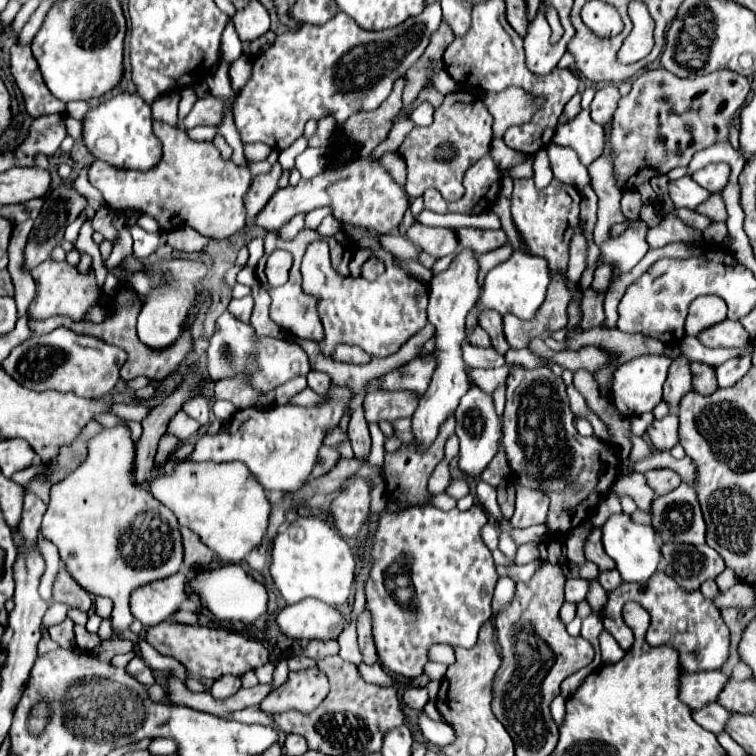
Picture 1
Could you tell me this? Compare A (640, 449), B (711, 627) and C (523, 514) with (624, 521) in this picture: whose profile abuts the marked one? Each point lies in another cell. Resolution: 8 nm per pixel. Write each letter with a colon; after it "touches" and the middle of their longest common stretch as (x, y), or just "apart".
A: apart
B: touches (642, 583)
C: apart

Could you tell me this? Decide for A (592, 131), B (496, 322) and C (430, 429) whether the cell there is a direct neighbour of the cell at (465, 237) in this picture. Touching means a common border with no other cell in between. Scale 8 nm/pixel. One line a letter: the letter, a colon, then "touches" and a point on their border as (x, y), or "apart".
A: apart
B: apart
C: touches (467, 251)

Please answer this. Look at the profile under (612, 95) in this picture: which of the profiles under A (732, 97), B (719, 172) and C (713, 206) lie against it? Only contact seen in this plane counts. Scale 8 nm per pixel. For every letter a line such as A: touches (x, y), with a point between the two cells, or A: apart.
A: touches (616, 108)
B: apart
C: apart

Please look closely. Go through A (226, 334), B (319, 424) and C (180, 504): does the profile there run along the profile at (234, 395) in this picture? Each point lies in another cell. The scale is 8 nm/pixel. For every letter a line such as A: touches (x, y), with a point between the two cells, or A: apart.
A: touches (251, 386)
B: touches (246, 407)
C: apart

